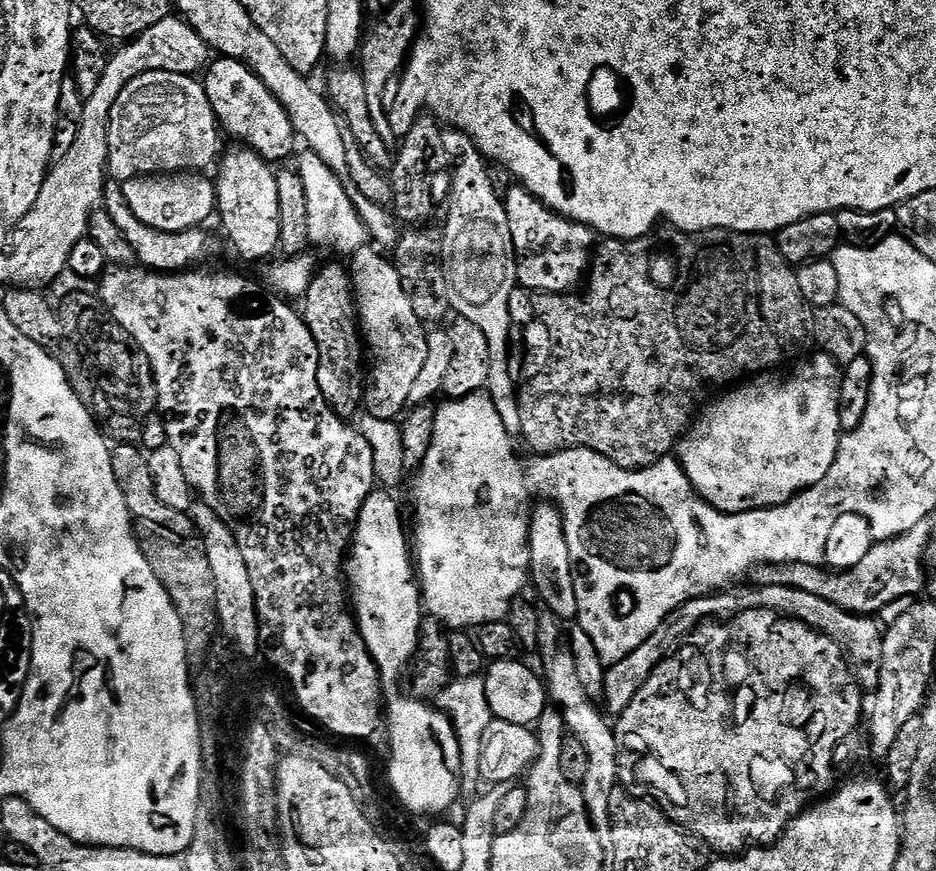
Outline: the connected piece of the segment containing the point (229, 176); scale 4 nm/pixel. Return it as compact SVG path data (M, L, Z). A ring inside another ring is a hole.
M239 150L225 155L219 161L220 177L215 177L218 220L224 223L224 232L236 252L244 260L264 260L276 256L279 246L278 184L269 161L256 152Z

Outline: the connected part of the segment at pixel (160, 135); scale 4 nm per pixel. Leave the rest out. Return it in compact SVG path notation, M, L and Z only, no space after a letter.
M147 72L138 78L134 78L134 82L130 82L126 86L126 90L122 90L122 94L118 94L118 102L114 102L114 110L110 110L110 130L108 131L108 175L113 181L123 182L133 180L139 176L155 176L157 174L196 174L201 170L208 168L217 163L220 152L220 136L221 129L216 123L216 115L210 106L210 102L206 98L206 90L203 83L196 76L183 76L182 74L174 74L173 72Z

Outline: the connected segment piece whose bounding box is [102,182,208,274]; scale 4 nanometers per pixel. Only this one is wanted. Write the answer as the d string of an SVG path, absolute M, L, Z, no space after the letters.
M116 182L105 183L102 208L114 220L127 242L130 242L137 261L143 267L154 272L171 274L192 270L203 265L200 263L203 262L204 255L208 252L208 240L203 236L203 231L200 228L188 228L184 232L163 232L162 230L154 230L154 226L146 226L134 214L134 210L130 210L124 197L123 187Z

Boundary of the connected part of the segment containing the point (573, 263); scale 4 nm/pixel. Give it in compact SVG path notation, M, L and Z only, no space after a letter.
M512 186L502 196L506 210L506 222L510 222L510 238L516 255L517 278L521 289L529 288L532 294L558 292L568 294L576 283L581 283L590 257L597 243L597 233L584 224L568 220L546 207L538 197L526 189Z

